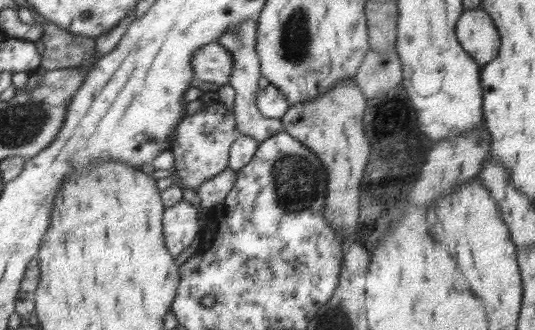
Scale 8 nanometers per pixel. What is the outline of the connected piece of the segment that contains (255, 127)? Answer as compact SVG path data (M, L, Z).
M258 16L249 17L237 25L227 27L227 31L217 39L217 44L220 44L231 54L233 58L233 69L231 69L231 77L229 77L229 86L235 90L235 105L233 114L235 116L237 134L251 135L255 137L257 142L267 140L270 136L276 135L281 131L281 119L265 118L257 108L256 99L260 91L259 78L261 78L260 60L255 49L257 36Z

